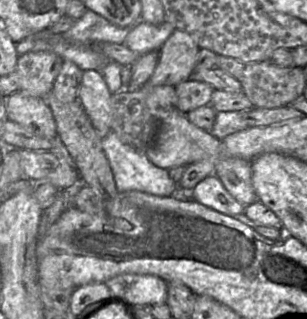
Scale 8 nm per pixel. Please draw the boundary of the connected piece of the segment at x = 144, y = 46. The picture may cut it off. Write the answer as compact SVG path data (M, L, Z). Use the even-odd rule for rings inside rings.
M166 20L158 25L141 21L141 23L126 36L124 45L139 54L159 50L174 30L175 27Z

